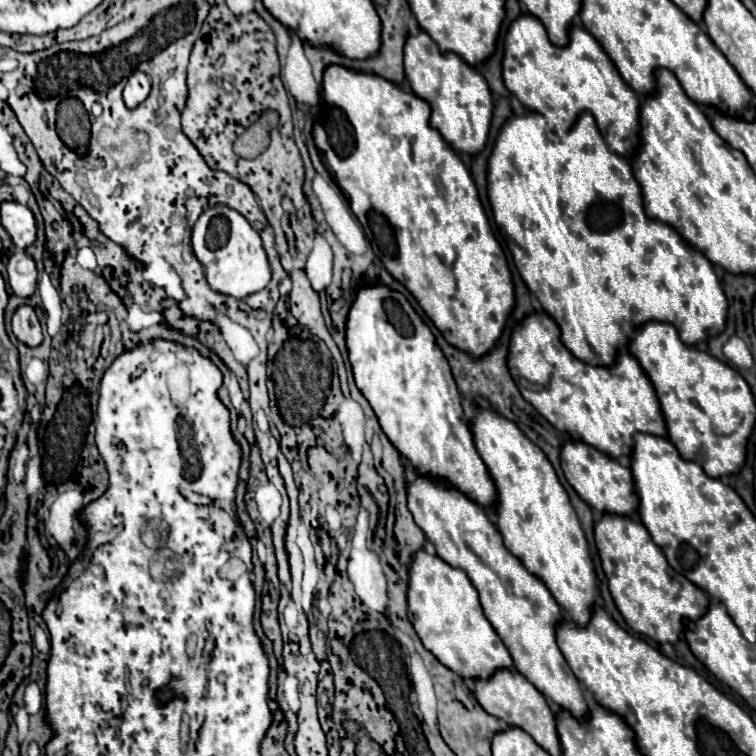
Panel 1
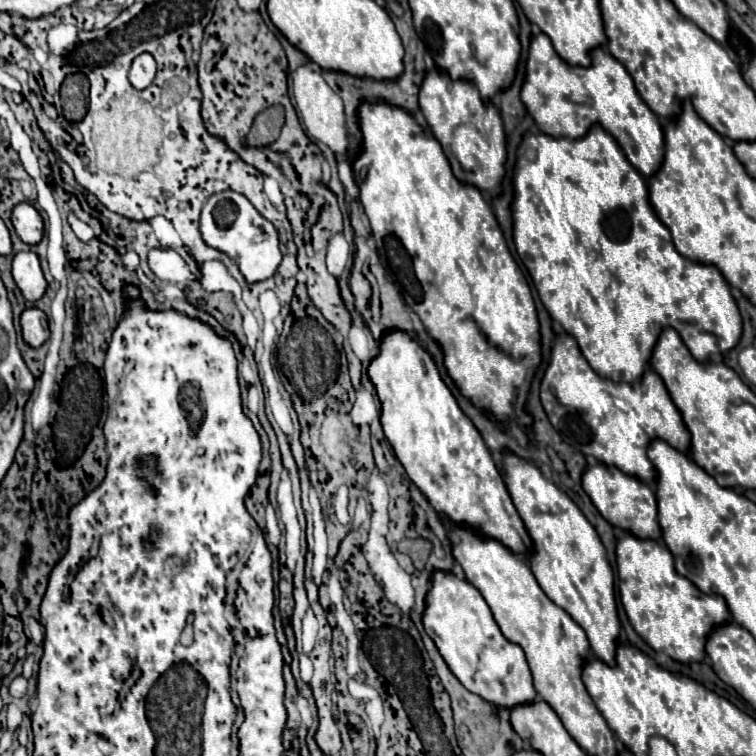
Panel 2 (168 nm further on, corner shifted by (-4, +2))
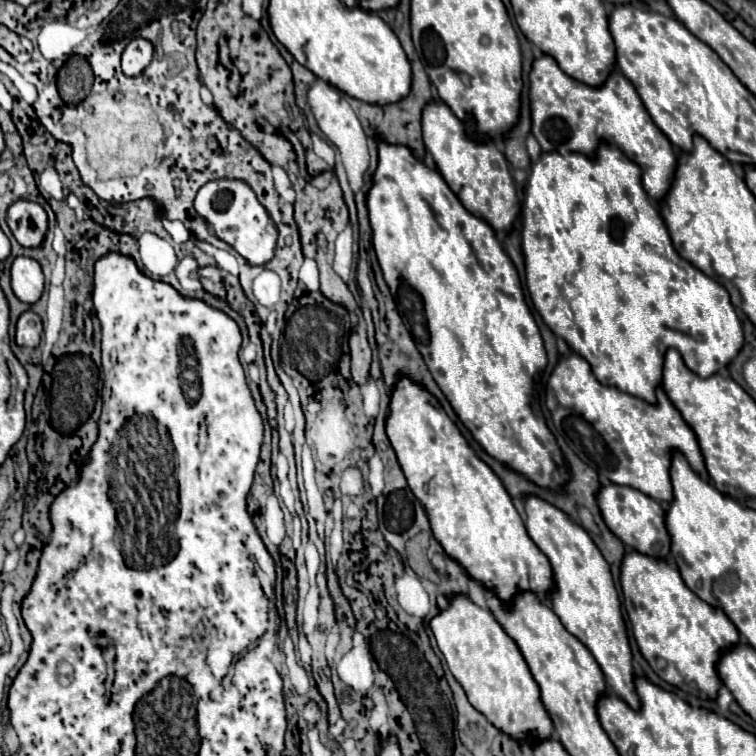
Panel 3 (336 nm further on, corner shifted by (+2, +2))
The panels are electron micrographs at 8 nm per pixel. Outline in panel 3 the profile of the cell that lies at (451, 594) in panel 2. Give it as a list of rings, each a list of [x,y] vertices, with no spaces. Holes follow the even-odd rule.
[[[452,594],[448,606],[430,620],[430,628],[452,676],[464,688],[470,704],[498,730],[510,734],[514,740],[526,738],[526,734],[538,734],[538,738],[548,738],[552,734],[552,722],[540,702],[538,684],[516,642],[502,630],[488,610],[476,606],[464,594]]]

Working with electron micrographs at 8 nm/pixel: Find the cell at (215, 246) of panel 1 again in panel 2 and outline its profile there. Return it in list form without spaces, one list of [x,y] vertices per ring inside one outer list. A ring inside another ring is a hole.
[[[224,190],[208,198],[208,202],[202,208],[200,232],[208,246],[218,248],[228,256],[236,258],[248,282],[272,278],[282,260],[282,252],[278,248],[278,232],[272,226],[272,222],[268,222],[244,194],[238,194],[234,190]]]

